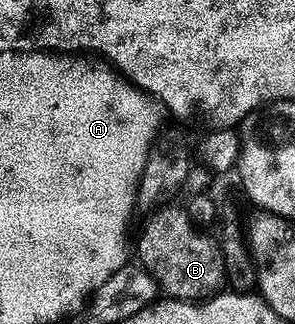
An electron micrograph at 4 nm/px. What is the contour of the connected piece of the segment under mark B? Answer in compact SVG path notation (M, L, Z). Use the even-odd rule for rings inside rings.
M166 204L149 217L149 227L137 246L137 254L140 265L156 278L160 293L183 302L199 302L222 293L226 285L222 247L213 243L208 233L196 229L188 209Z

